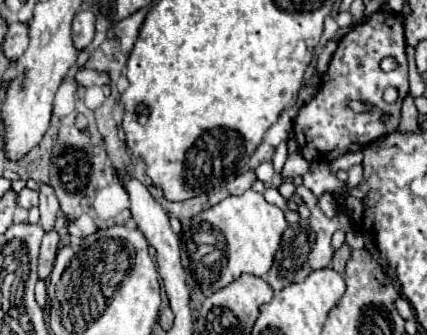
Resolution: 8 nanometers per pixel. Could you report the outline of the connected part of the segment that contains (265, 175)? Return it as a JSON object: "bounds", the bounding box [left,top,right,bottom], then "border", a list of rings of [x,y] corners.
{"bounds":[255,161,275,184],"border":[[[271,161],[261,163],[255,169],[256,177],[265,184],[271,184],[274,173],[275,171]]]}

